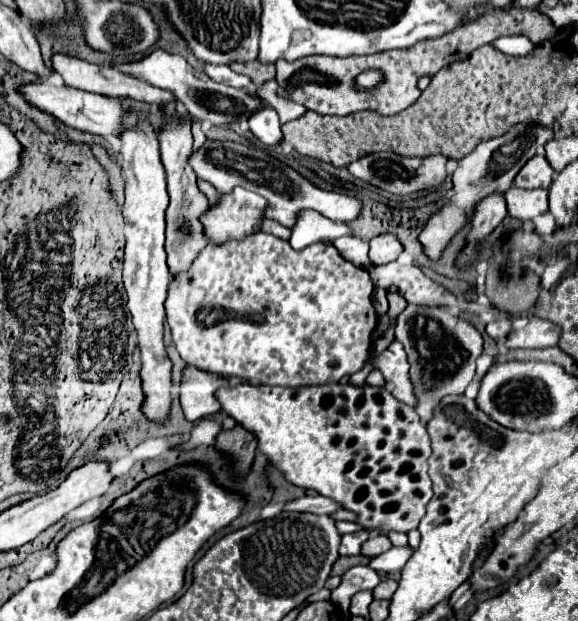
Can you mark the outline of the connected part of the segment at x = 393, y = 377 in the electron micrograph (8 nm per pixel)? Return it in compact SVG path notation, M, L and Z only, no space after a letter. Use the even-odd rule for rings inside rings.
M393 341L381 355L375 359L375 369L379 369L387 381L385 389L401 403L413 405L417 399L413 395L413 385L409 383L409 363L401 343Z

